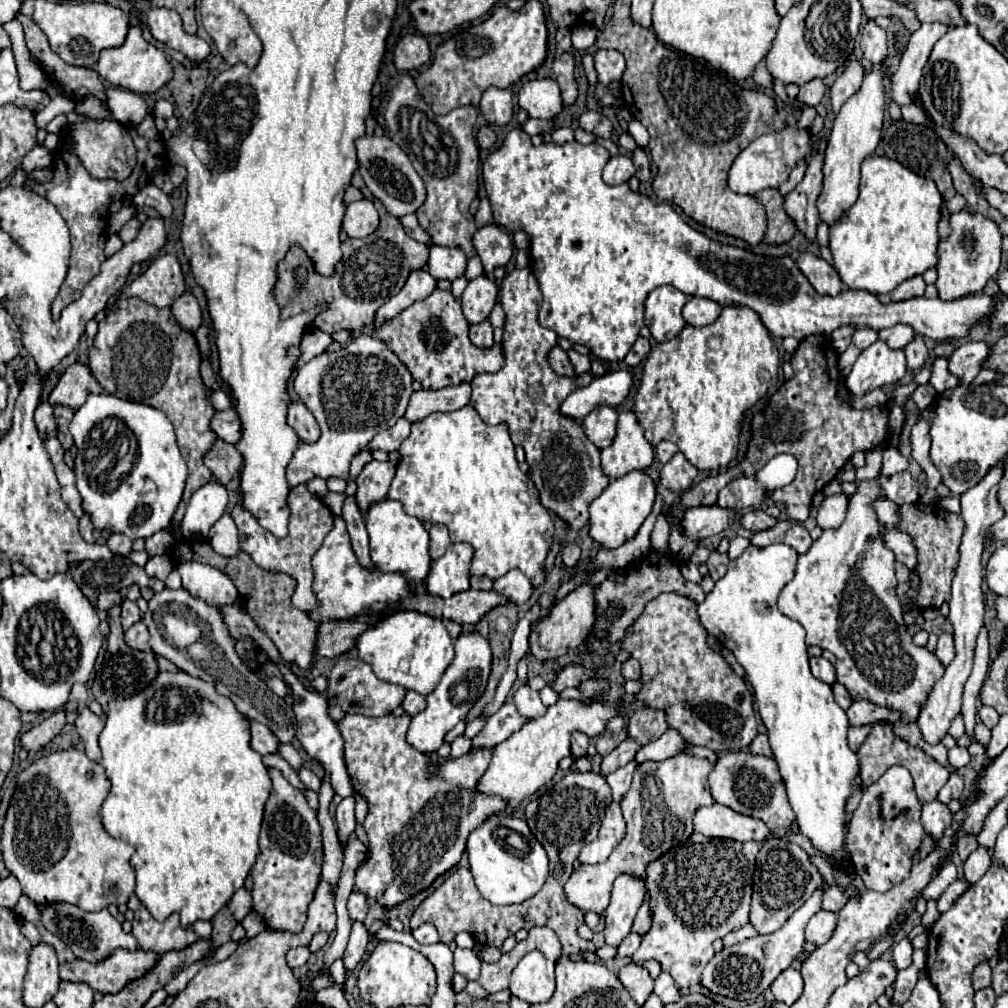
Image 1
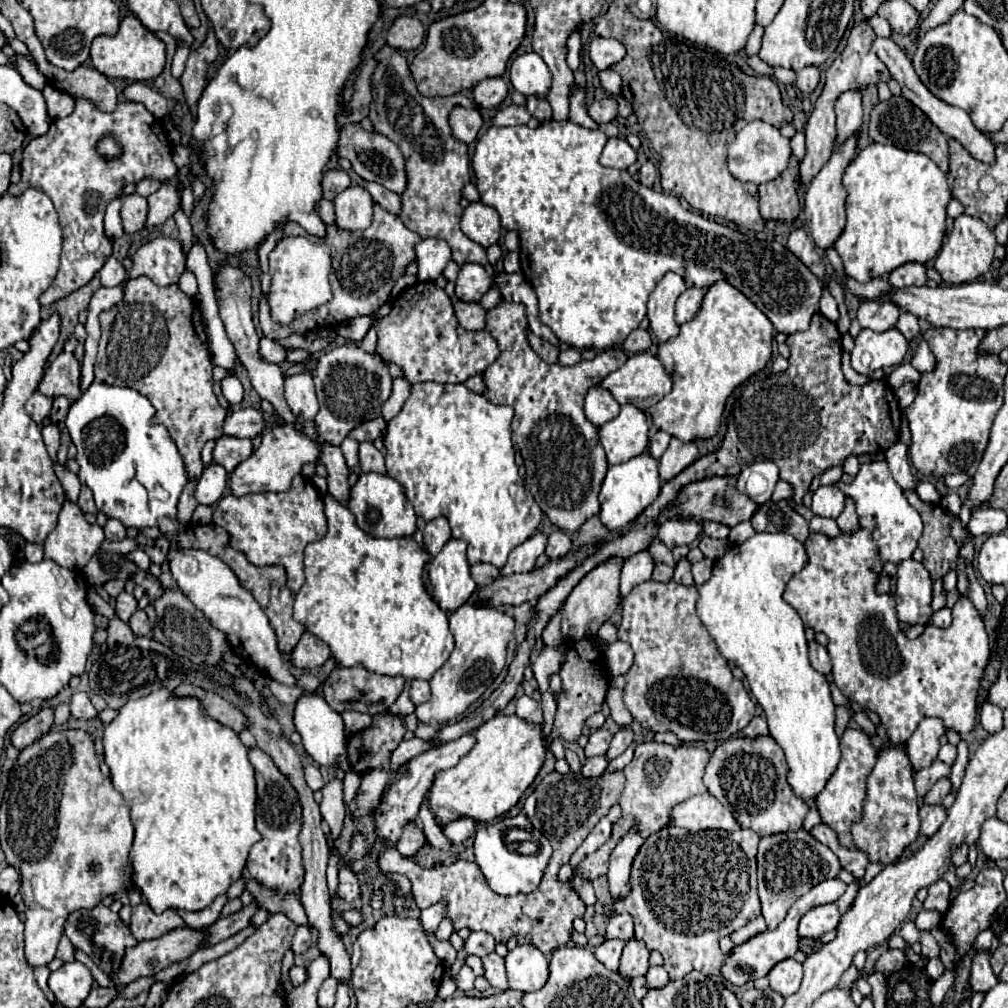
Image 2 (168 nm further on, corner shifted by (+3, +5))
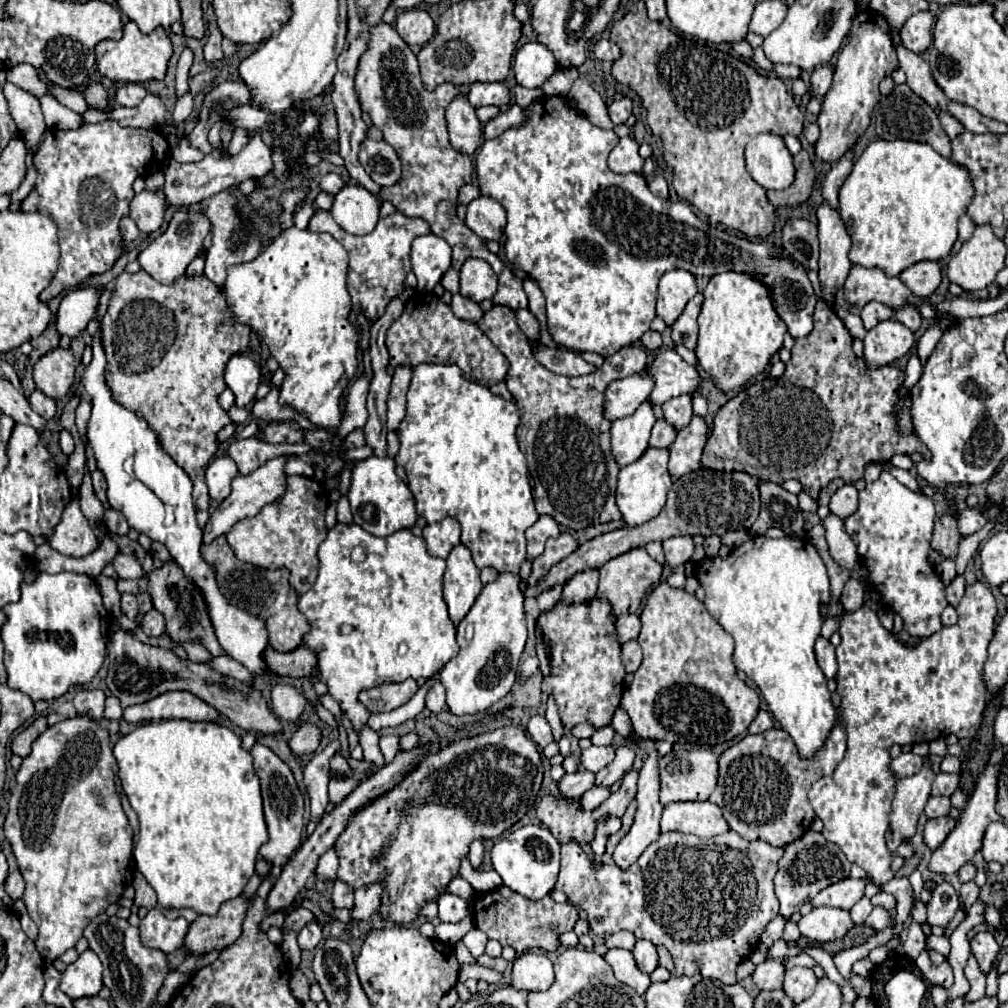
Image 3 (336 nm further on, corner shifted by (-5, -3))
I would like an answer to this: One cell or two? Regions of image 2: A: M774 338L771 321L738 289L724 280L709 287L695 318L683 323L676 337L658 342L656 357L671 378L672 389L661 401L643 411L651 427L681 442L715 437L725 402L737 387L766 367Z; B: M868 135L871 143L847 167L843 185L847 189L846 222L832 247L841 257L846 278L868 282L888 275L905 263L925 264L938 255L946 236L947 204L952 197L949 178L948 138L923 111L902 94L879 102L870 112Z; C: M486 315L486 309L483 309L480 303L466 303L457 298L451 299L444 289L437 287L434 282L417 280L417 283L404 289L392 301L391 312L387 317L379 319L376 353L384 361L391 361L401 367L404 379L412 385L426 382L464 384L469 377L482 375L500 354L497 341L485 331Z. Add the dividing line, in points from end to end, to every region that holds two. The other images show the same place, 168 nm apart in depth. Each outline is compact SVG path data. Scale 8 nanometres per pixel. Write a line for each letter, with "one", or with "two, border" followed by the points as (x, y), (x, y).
A: one
B: two, border (871, 141), (895, 144), (900, 148), (925, 153), (948, 177)
C: two, border (452, 299), (454, 316), (462, 326), (474, 331), (484, 330)

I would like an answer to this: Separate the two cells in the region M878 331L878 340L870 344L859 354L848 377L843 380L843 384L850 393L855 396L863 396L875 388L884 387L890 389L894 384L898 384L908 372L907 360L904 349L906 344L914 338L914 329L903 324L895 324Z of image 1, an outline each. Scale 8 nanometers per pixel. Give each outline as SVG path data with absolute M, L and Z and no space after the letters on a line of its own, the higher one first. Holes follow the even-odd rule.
M895 324L895 326L882 328L882 330L877 331L879 340L886 342L893 350L905 348L906 344L908 344L915 335L914 329L910 329L910 326L903 324Z
M875 340L859 354L843 384L855 396L863 396L875 388L890 389L907 374L904 349L893 350L886 342Z

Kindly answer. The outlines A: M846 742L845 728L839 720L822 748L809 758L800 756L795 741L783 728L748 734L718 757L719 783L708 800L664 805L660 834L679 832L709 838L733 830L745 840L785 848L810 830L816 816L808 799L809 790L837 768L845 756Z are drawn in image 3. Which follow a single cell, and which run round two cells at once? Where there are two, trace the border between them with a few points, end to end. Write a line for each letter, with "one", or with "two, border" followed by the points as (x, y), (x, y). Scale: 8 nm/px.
A: two, border (708, 800), (720, 808), (722, 817), (727, 823), (729, 830)

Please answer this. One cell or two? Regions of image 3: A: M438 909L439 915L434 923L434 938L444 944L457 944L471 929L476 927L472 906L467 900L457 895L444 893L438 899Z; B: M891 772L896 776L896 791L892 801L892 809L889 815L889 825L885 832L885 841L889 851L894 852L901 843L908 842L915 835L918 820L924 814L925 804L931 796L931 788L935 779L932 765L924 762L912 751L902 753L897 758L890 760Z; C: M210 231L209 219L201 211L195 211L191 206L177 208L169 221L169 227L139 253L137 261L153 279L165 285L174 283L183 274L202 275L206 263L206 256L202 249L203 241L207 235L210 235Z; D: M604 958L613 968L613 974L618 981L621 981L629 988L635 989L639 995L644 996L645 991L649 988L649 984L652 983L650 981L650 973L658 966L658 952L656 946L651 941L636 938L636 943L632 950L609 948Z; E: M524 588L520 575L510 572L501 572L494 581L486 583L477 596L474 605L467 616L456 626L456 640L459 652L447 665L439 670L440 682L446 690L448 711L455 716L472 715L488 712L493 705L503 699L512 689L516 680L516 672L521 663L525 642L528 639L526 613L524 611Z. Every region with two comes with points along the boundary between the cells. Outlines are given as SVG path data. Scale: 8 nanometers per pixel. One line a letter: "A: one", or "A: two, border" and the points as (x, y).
A: two, border (471, 914), (467, 914), (458, 922), (437, 921)
B: two, border (924, 762), (914, 774), (897, 777)
C: two, border (202, 253), (187, 266), (186, 273)
D: two, border (632, 950), (636, 966), (649, 974)
E: one

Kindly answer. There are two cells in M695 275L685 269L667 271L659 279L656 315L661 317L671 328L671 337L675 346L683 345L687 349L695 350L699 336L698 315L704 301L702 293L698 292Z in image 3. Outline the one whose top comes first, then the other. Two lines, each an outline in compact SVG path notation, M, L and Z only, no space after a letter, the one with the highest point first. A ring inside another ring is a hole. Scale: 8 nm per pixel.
M673 269L667 271L659 279L657 299L656 299L656 315L661 317L667 326L673 325L675 320L681 315L683 308L695 294L698 293L695 275L687 272L685 269Z
M702 293L695 294L685 305L679 318L670 326L675 346L683 345L687 349L695 350L699 336L698 315L703 301Z

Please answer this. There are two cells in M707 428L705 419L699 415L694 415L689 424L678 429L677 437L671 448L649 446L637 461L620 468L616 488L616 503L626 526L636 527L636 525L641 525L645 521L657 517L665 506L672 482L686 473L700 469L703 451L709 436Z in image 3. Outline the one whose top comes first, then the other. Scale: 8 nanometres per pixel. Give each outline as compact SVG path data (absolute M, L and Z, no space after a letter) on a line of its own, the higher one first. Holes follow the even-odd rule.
M694 415L689 424L678 429L675 442L668 448L670 451L668 470L673 481L702 466L701 459L709 436L707 428L705 419Z
M649 446L637 461L620 468L616 503L626 526L636 527L636 525L641 525L645 521L657 517L665 506L673 482L668 470L669 459L670 451L668 449Z

